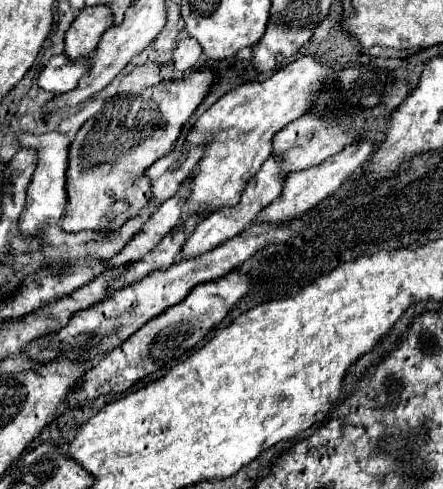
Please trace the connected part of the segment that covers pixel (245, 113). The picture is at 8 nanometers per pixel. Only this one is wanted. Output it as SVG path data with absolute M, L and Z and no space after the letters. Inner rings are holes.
M305 55L295 59L293 63L287 63L283 69L279 69L277 73L273 73L273 77L265 79L265 81L249 81L243 83L235 89L231 89L227 95L223 95L217 103L213 103L193 125L191 133L187 135L187 141L191 145L199 145L199 143L207 143L207 153L203 155L203 159L199 161L199 167L193 175L193 187L191 187L191 197L183 209L183 217L179 221L179 225L183 225L183 221L201 209L201 205L213 205L213 207L203 207L205 213L211 213L217 207L223 205L235 205L247 185L247 181L261 169L263 161L273 153L273 137L279 133L279 129L283 129L285 125L289 125L291 121L299 119L301 115L305 115L309 111L309 107L313 105L315 95L323 89L323 85L327 85L329 81L329 65L325 65L321 59L313 57L313 55Z

